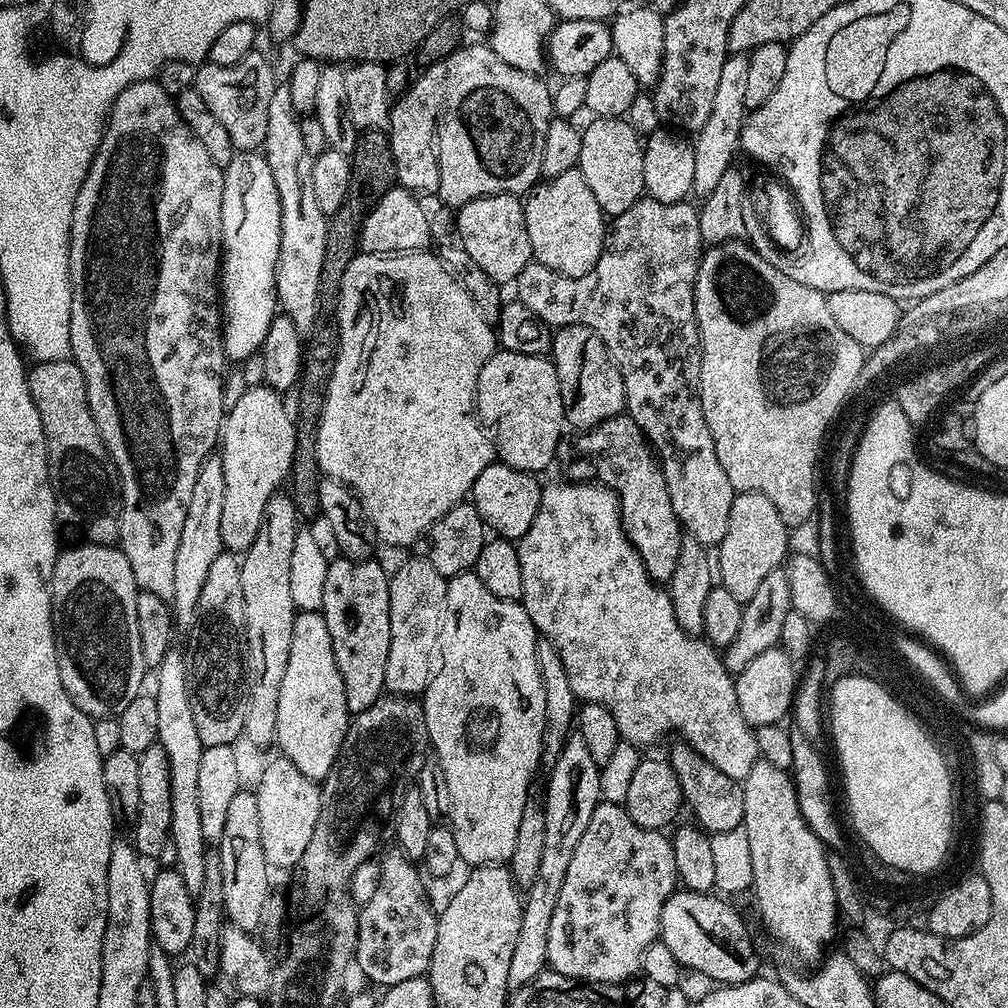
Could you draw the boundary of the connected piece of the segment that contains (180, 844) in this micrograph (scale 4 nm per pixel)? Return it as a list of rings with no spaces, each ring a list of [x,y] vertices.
[[[173,650],[166,654],[160,663],[156,676],[154,695],[158,706],[157,741],[166,752],[169,760],[170,780],[170,840],[178,853],[175,870],[182,874],[182,882],[190,894],[195,897],[202,890],[202,881],[206,878],[206,854],[209,845],[202,838],[202,822],[198,811],[198,769],[202,763],[204,743],[198,738],[198,726],[194,726],[194,714],[190,710],[188,697],[188,674],[182,663],[179,651]]]

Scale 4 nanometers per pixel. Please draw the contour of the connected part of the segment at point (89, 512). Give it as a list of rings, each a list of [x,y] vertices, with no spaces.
[[[70,359],[36,362],[27,369],[27,373],[28,392],[34,398],[34,406],[40,411],[42,430],[48,443],[48,480],[56,495],[56,523],[59,531],[63,535],[65,532],[72,542],[115,545],[120,538],[122,514],[120,475],[92,417],[82,370],[75,360]]]

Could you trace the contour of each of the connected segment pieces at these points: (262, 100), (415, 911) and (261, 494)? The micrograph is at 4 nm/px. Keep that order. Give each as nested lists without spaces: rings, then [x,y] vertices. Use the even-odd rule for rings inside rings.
[[[254,50],[242,58],[242,62],[234,62],[234,66],[218,66],[204,62],[195,69],[194,87],[202,94],[210,114],[222,122],[226,134],[230,134],[230,142],[234,142],[237,152],[255,152],[263,149],[266,142],[266,121],[270,119],[270,98],[274,98],[274,90],[278,83],[272,64]]]
[[[399,849],[391,851],[379,861],[376,892],[357,913],[359,924],[353,956],[355,967],[358,966],[370,981],[381,988],[389,988],[427,973],[437,942],[439,920],[417,865]]]
[[[265,383],[245,387],[243,391],[233,404],[231,401],[218,441],[222,478],[226,480],[222,497],[222,542],[227,551],[237,554],[244,553],[250,542],[254,542],[266,502],[281,491],[280,483],[289,479],[296,445],[294,416],[289,405],[288,408],[284,405],[285,397]]]

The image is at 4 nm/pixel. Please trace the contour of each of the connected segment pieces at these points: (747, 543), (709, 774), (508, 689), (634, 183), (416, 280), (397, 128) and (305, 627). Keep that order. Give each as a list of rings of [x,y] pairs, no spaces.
[[[737,492],[730,506],[730,527],[726,530],[726,538],[718,545],[714,556],[714,568],[718,573],[719,587],[730,590],[740,605],[754,598],[758,585],[764,581],[770,570],[781,567],[789,555],[789,527],[782,522],[782,514],[778,514],[774,502],[766,498],[766,494],[757,492]]]
[[[676,742],[666,753],[666,759],[678,774],[680,788],[684,791],[683,803],[692,807],[695,823],[704,832],[730,834],[744,823],[744,790],[741,781],[731,780],[685,742]]]
[[[469,570],[451,577],[446,586],[446,602],[444,603],[444,621],[440,624],[440,643],[438,645],[438,664],[439,667],[435,669],[434,675],[428,681],[428,688],[422,694],[422,703],[424,705],[424,717],[426,718],[426,730],[428,731],[428,743],[431,751],[440,760],[442,771],[446,776],[447,789],[450,790],[450,806],[452,807],[452,814],[450,819],[450,827],[454,834],[454,842],[458,842],[458,854],[463,863],[468,863],[468,866],[483,866],[485,864],[503,865],[514,854],[514,841],[518,835],[518,821],[522,818],[522,810],[526,806],[526,802],[530,798],[528,792],[532,788],[532,775],[535,774],[536,768],[541,767],[540,753],[544,751],[544,715],[546,714],[546,690],[542,690],[542,674],[538,674],[538,658],[536,657],[536,642],[538,633],[534,622],[530,622],[530,614],[526,614],[523,603],[519,600],[507,600],[506,598],[498,598],[494,594],[490,594],[490,590],[486,590],[486,586],[482,586],[482,578],[478,578],[475,571]]]
[[[601,116],[589,121],[588,129],[585,127],[580,134],[582,154],[578,167],[582,178],[586,178],[586,186],[590,186],[605,217],[615,218],[630,210],[630,206],[634,206],[634,202],[638,202],[645,195],[642,137],[624,118]]]
[[[428,250],[399,254],[366,252],[357,254],[350,266],[346,266],[346,274],[340,283],[340,301],[336,304],[334,317],[340,333],[340,349],[336,355],[334,374],[328,383],[327,392],[324,393],[324,409],[320,415],[316,439],[316,457],[321,473],[347,485],[359,497],[368,522],[372,525],[375,539],[381,545],[389,544],[392,548],[404,548],[415,540],[417,543],[429,526],[442,518],[442,514],[446,514],[446,510],[461,503],[471,493],[478,474],[482,474],[486,466],[494,463],[494,440],[482,427],[474,411],[474,401],[478,374],[498,348],[496,334],[493,325],[488,324],[486,318],[482,318],[478,306],[474,306],[470,294],[466,294],[456,277],[445,268],[443,259],[439,255],[431,256],[430,253]]]
[[[487,43],[468,44],[456,48],[446,58],[429,63],[429,68],[409,86],[400,101],[393,103],[390,108],[390,139],[392,153],[396,163],[396,179],[403,187],[413,193],[429,192],[437,196],[444,204],[459,206],[474,198],[497,196],[498,194],[524,194],[541,179],[542,176],[542,146],[546,146],[546,130],[554,118],[552,110],[552,92],[540,81],[541,77],[535,72],[514,70],[507,62],[502,62],[498,54]]]
[[[297,611],[294,618],[294,630],[290,634],[290,658],[286,662],[286,674],[282,674],[282,686],[278,690],[278,726],[275,743],[280,744],[279,751],[306,778],[323,781],[330,774],[334,762],[340,753],[344,735],[348,729],[350,713],[346,706],[346,690],[338,662],[334,658],[334,646],[330,642],[330,630],[326,630],[326,618],[323,612]]]

